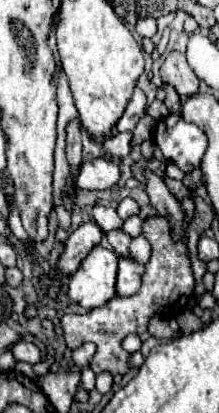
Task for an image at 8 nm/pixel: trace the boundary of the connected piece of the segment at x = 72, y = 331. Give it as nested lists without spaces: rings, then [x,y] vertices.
[[[163,216],[147,218],[143,222],[143,236],[151,244],[151,258],[145,264],[145,276],[143,276],[143,284],[139,292],[125,298],[115,296],[113,300],[109,300],[107,306],[89,310],[83,316],[65,314],[61,318],[61,326],[63,326],[63,334],[65,334],[65,342],[69,350],[75,350],[85,342],[97,344],[95,358],[91,360],[91,368],[95,370],[95,374],[101,374],[105,370],[109,370],[111,374],[129,372],[129,364],[127,364],[129,354],[123,352],[121,340],[131,332],[137,332],[137,334],[147,332],[147,322],[153,314],[167,316],[167,318],[177,316],[181,310],[187,308],[187,302],[193,296],[195,280],[193,280],[191,262],[187,258],[187,238],[181,238],[179,242],[175,242],[171,236],[171,226],[167,218]]]

